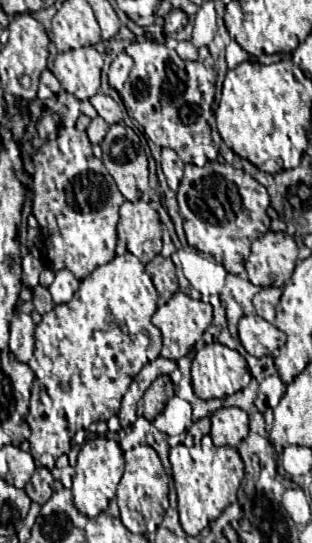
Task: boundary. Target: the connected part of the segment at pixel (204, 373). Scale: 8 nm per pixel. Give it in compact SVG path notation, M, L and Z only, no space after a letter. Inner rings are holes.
M209 343L197 349L191 375L195 395L201 399L233 395L251 381L247 361L235 349L221 343Z

